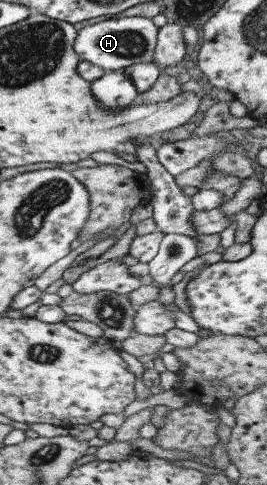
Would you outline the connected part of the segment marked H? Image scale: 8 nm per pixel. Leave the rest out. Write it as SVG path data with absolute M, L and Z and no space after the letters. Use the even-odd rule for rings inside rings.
M113 16L79 30L72 49L79 60L95 65L106 72L118 72L137 63L152 62L157 33L158 28L149 18Z

